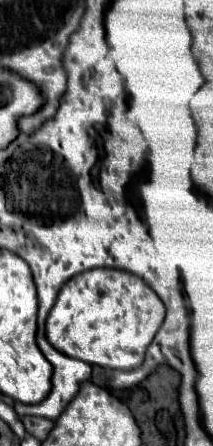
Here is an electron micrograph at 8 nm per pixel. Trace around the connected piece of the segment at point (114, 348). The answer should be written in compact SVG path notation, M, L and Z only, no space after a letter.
M92 269L72 277L46 321L48 341L64 355L110 369L136 369L164 323L162 299L138 275L120 269Z

